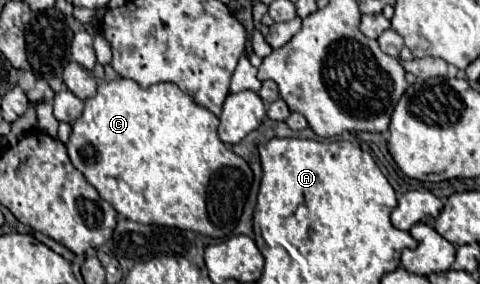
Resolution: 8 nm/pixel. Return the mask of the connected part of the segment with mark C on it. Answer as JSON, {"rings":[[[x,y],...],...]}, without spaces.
{"rings":[[[120,77],[120,79],[98,85],[96,97],[86,99],[86,109],[84,109],[82,117],[72,125],[72,135],[70,135],[70,141],[68,141],[66,147],[68,147],[68,155],[72,159],[72,165],[94,185],[94,189],[100,193],[100,197],[104,201],[108,201],[126,219],[136,221],[136,223],[146,223],[146,225],[164,225],[164,227],[190,229],[190,231],[196,231],[196,233],[202,233],[202,235],[208,235],[208,237],[214,237],[214,239],[224,239],[224,237],[232,235],[232,231],[234,231],[234,227],[236,227],[236,223],[242,215],[242,207],[248,199],[254,175],[252,175],[252,169],[248,167],[248,163],[218,139],[218,135],[216,135],[218,123],[220,121],[212,111],[194,103],[194,99],[190,95],[186,95],[176,83],[156,83],[148,89],[142,89],[132,79],[122,79]]]}

